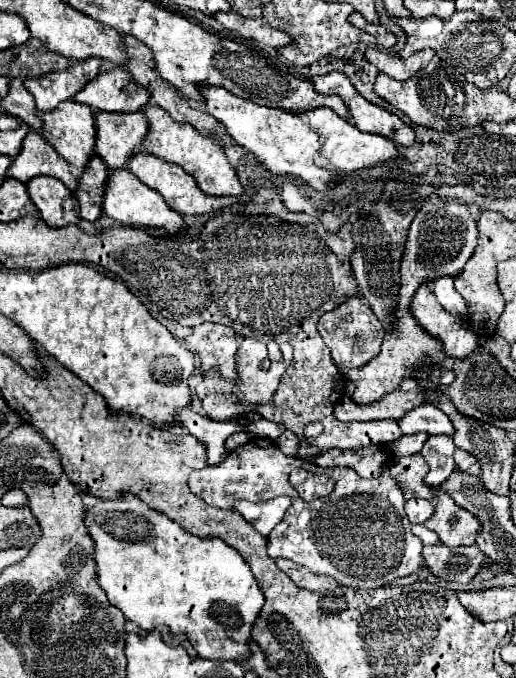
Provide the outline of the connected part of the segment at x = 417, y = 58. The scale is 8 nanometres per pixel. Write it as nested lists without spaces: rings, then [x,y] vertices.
[[[369,47],[365,51],[365,57],[367,57],[369,63],[373,63],[381,73],[393,75],[399,81],[409,79],[415,71],[419,71],[423,65],[427,65],[433,59],[433,55],[435,55],[435,51],[431,51],[431,49],[421,49],[407,59],[403,59],[399,55],[393,55],[393,53],[379,51],[375,47]]]

